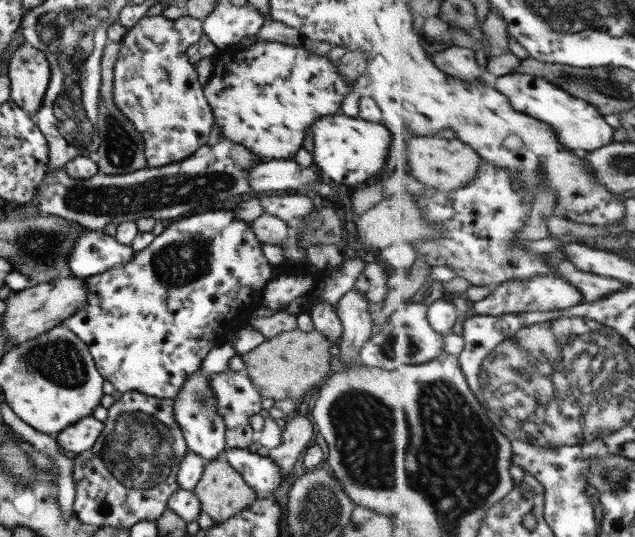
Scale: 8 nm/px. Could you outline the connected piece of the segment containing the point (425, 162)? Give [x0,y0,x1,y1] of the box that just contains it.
[393,135,482,191]

